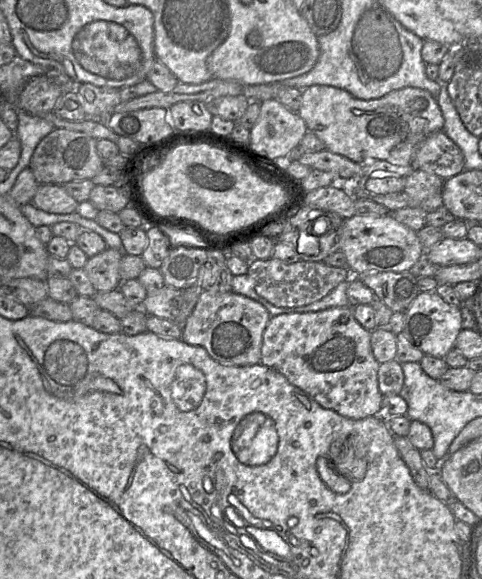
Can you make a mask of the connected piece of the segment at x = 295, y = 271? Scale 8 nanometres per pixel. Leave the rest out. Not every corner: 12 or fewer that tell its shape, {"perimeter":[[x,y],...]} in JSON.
{"perimeter":[[253,259],[247,274],[277,307],[319,301],[352,277],[324,261]]}

